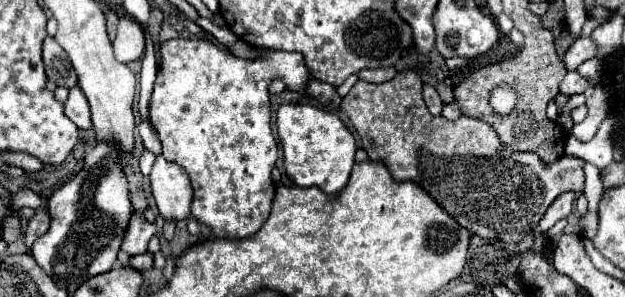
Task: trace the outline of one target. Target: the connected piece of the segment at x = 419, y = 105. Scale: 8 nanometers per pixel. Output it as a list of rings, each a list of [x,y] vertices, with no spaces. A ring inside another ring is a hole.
[[[400,71],[392,81],[380,85],[358,81],[342,99],[342,111],[350,117],[360,135],[362,149],[372,161],[384,161],[396,181],[414,181],[422,185],[462,227],[484,239],[518,243],[536,229],[544,211],[558,195],[566,191],[582,193],[584,189],[584,161],[580,157],[564,155],[556,163],[546,165],[538,157],[528,157],[534,153],[510,151],[486,121],[464,115],[462,119],[448,121],[446,117],[430,115],[422,99],[422,81],[416,71]]]

